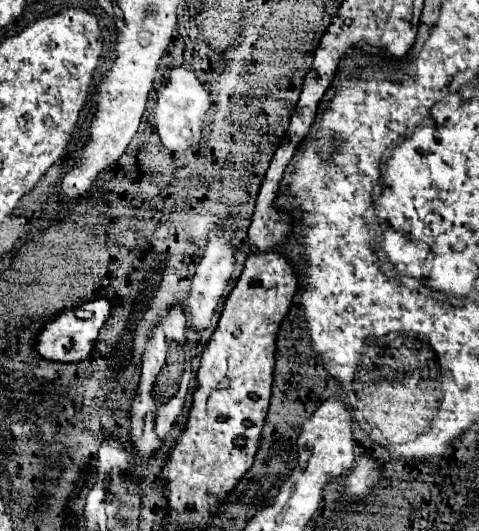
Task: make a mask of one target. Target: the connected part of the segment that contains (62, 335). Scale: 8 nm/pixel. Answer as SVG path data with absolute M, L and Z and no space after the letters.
M96 298L92 302L82 304L80 310L92 312L92 316L78 318L74 314L74 310L64 310L56 316L56 320L50 320L48 324L44 324L44 328L36 336L36 346L34 346L42 358L54 360L54 362L78 362L78 360L86 360L90 356L94 342L96 342L96 336L110 316L110 302L106 298Z

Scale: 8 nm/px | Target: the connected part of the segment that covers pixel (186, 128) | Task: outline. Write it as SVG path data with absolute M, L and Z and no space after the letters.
M178 64L170 66L166 72L166 84L158 92L158 102L154 110L154 126L162 144L172 152L190 150L192 146L196 146L202 138L202 128L208 116L208 108L210 108L208 94L204 92L202 84L192 74L192 70Z

